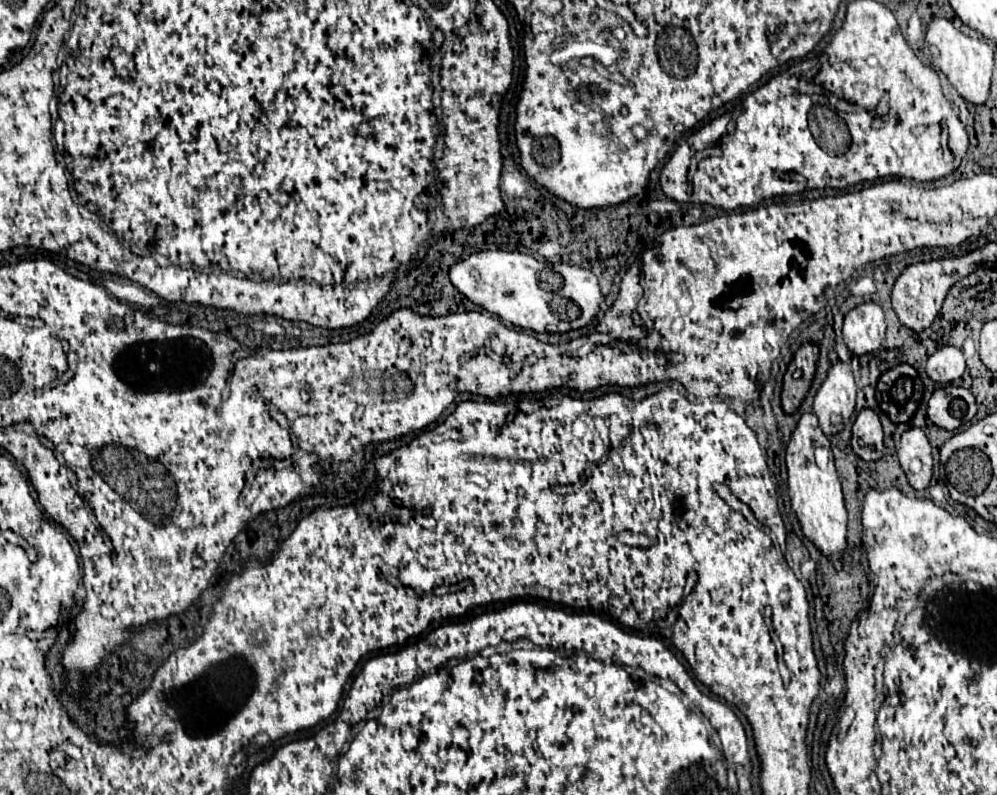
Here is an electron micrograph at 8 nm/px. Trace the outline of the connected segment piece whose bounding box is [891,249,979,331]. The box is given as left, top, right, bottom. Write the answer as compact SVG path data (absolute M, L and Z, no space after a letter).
M979 249L971 251L967 255L955 257L955 259L937 259L937 261L921 261L921 263L913 263L907 265L903 269L903 273L897 277L895 285L893 285L893 309L897 313L897 317L901 319L901 323L913 331L921 331L925 327L929 327L933 323L933 319L937 317L943 299L949 291L949 287L953 283L957 283L961 277L967 277L971 271L975 271L979 267Z

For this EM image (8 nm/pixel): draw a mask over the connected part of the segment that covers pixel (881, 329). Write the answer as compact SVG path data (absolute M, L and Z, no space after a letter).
M867 301L853 307L843 321L843 341L855 355L877 351L885 337L885 315L879 303Z

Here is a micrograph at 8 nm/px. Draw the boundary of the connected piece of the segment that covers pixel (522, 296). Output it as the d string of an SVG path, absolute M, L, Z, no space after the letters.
M479 251L473 253L461 261L457 261L449 269L449 279L455 285L459 293L463 293L469 301L475 305L487 309L489 313L499 315L503 321L513 323L515 327L545 333L551 327L557 329L557 333L567 333L571 329L581 329L585 327L599 311L599 305L603 301L599 281L597 277L581 267L575 265L565 265L565 263L547 263L547 261L537 261L533 255L519 253L519 251Z

